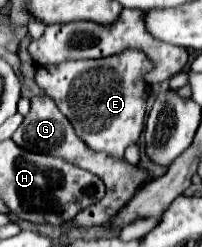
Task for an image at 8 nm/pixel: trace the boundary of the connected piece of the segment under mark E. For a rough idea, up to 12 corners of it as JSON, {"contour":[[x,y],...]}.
{"contour":[[142,51],[38,67],[92,151],[124,159],[144,131]]}

